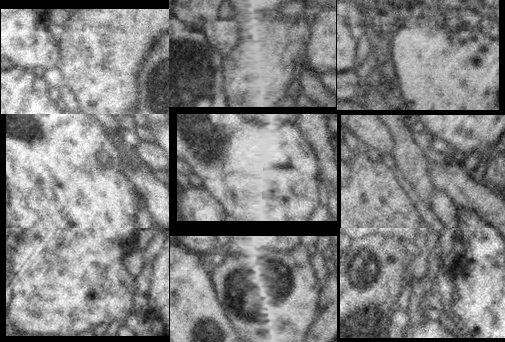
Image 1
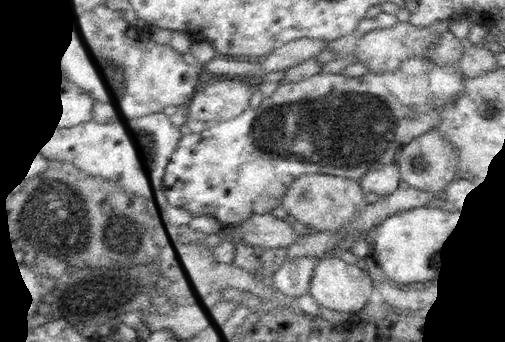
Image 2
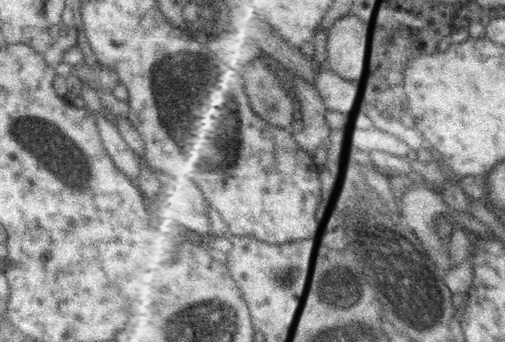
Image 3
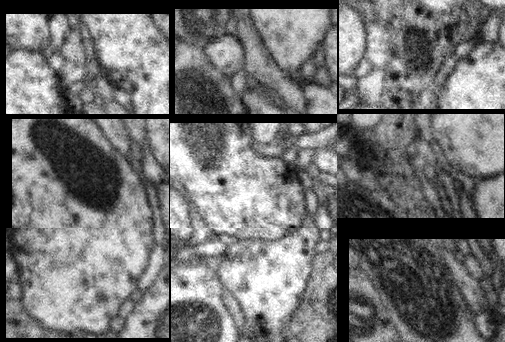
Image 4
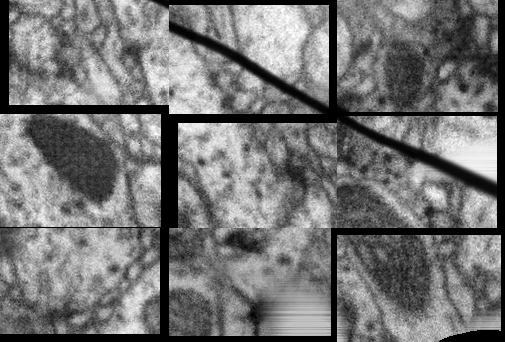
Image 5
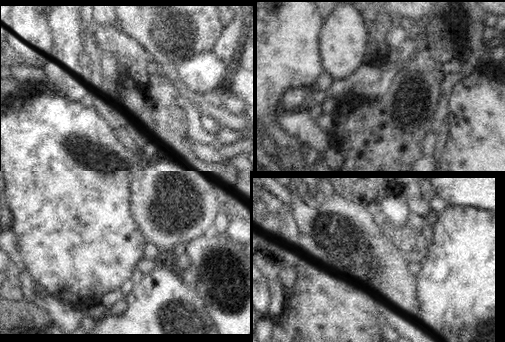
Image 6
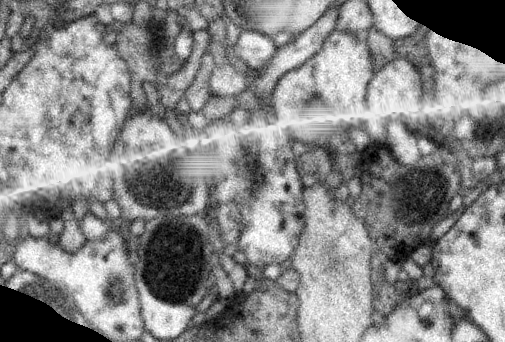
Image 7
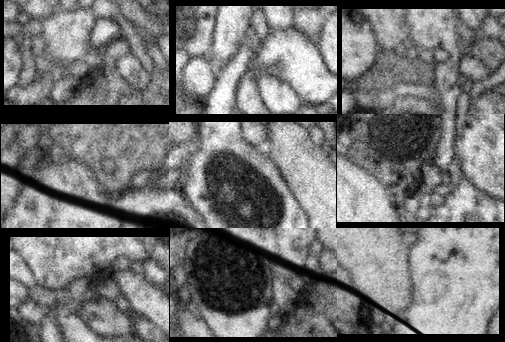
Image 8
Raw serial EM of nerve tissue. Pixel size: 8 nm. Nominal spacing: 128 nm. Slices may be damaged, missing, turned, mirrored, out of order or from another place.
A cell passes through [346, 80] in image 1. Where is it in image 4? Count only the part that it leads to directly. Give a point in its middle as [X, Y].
[325, 108]

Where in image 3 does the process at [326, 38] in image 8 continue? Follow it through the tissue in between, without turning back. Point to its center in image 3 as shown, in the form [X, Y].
[351, 48]

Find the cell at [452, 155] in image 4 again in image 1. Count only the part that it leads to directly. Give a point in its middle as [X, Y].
[451, 82]

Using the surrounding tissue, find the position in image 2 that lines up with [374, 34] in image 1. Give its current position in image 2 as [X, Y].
[337, 329]

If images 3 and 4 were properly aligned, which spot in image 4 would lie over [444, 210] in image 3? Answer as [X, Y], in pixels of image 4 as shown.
[450, 208]

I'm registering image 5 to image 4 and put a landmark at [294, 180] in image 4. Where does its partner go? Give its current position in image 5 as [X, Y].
[305, 172]

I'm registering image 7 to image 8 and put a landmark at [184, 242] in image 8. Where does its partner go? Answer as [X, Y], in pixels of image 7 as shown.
[144, 215]

